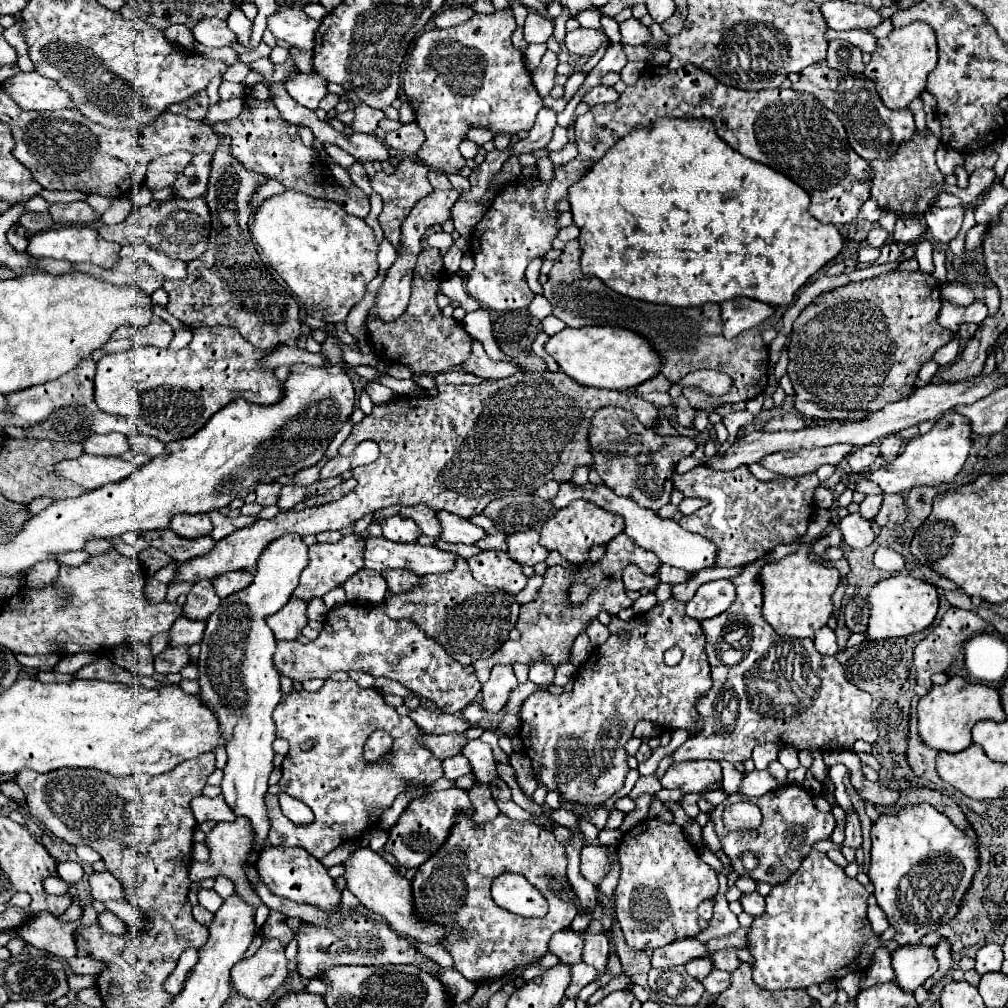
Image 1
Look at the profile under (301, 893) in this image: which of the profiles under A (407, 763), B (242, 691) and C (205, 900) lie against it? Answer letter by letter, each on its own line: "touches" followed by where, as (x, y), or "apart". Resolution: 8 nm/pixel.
A: touches (296, 846)
B: touches (258, 852)
C: apart

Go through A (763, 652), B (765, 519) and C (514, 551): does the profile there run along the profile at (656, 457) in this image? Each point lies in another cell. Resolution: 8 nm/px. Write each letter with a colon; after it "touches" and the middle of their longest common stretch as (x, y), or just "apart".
A: apart
B: touches (672, 480)
C: apart

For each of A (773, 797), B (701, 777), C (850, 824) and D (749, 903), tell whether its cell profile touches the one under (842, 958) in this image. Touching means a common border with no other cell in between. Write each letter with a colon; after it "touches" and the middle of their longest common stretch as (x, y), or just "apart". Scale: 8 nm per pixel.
A: touches (792, 869)
B: apart
C: apart
D: touches (763, 910)

